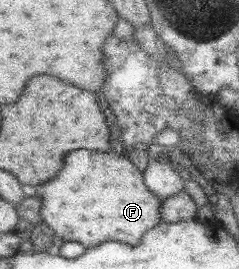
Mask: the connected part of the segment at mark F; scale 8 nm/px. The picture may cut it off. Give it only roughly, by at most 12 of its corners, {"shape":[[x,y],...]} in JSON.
{"shape":[[76,149],[42,185],[62,241],[136,245],[158,196],[124,157]]}

